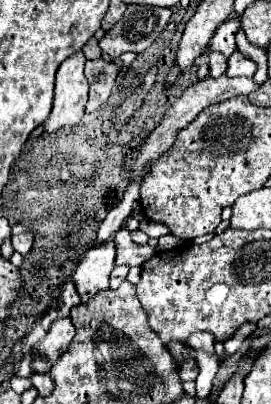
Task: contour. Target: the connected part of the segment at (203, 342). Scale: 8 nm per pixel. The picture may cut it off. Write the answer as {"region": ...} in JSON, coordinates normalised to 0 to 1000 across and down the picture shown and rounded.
{"region":[[[716,824],[708,834],[694,834],[694,844],[679,844],[679,854],[708,859],[723,869],[782,874],[790,869],[790,834],[775,824]]]}

